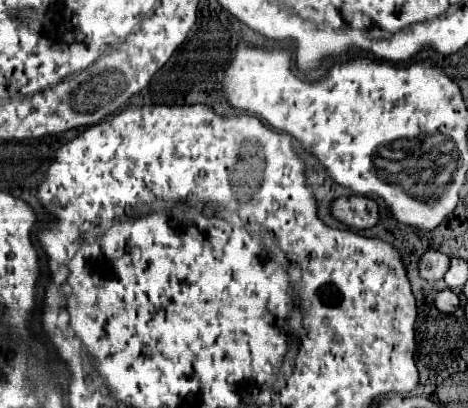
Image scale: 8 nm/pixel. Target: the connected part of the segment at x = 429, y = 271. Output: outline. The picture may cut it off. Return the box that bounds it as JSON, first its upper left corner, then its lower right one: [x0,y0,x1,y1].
[419,251,451,281]

